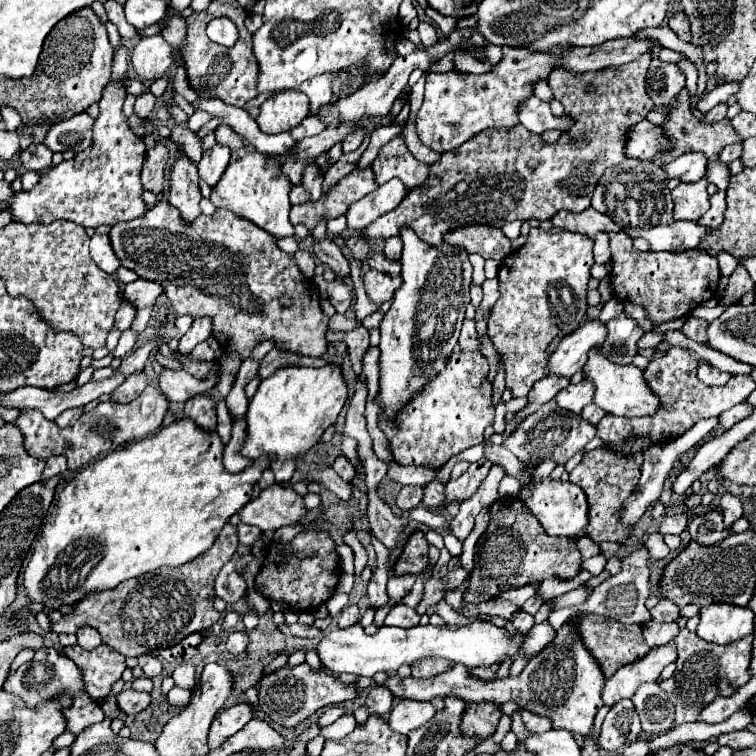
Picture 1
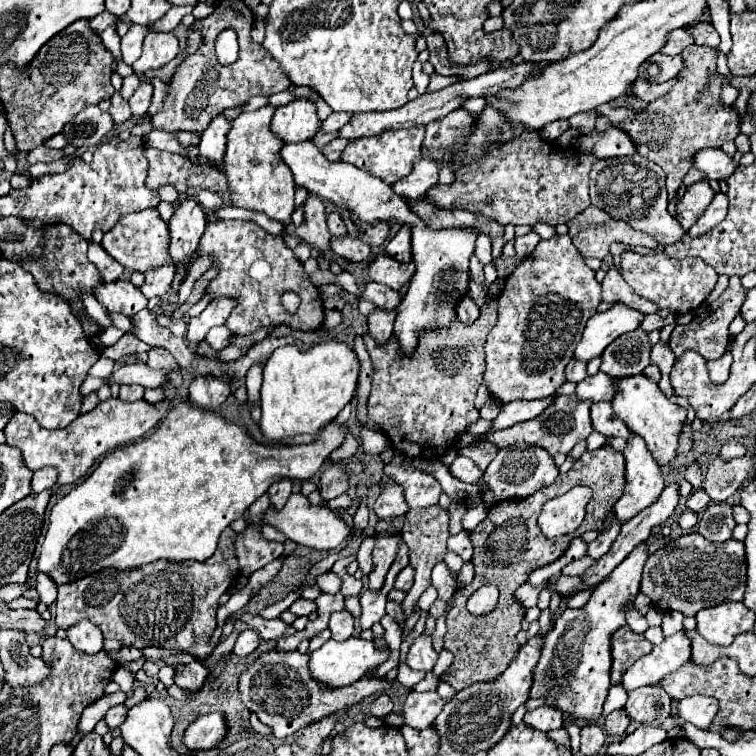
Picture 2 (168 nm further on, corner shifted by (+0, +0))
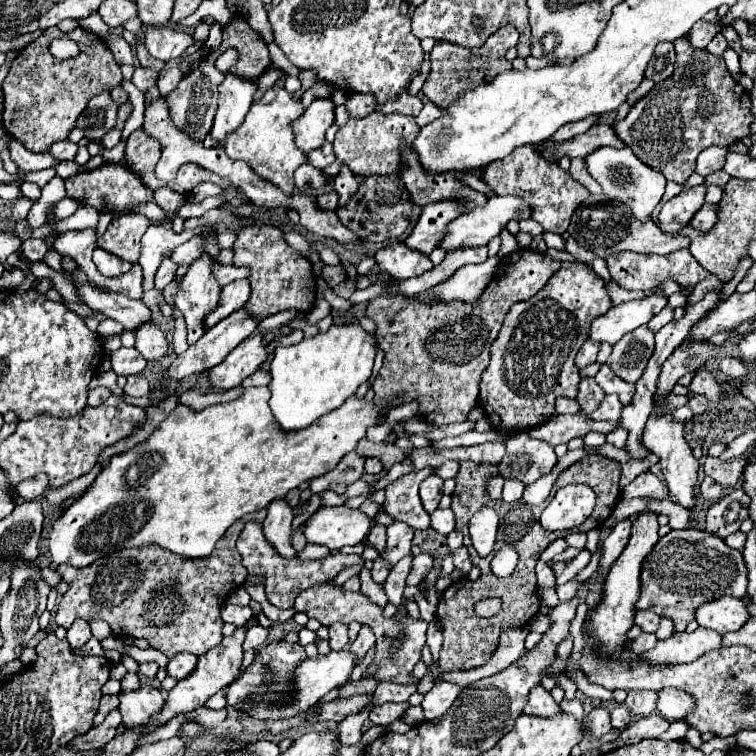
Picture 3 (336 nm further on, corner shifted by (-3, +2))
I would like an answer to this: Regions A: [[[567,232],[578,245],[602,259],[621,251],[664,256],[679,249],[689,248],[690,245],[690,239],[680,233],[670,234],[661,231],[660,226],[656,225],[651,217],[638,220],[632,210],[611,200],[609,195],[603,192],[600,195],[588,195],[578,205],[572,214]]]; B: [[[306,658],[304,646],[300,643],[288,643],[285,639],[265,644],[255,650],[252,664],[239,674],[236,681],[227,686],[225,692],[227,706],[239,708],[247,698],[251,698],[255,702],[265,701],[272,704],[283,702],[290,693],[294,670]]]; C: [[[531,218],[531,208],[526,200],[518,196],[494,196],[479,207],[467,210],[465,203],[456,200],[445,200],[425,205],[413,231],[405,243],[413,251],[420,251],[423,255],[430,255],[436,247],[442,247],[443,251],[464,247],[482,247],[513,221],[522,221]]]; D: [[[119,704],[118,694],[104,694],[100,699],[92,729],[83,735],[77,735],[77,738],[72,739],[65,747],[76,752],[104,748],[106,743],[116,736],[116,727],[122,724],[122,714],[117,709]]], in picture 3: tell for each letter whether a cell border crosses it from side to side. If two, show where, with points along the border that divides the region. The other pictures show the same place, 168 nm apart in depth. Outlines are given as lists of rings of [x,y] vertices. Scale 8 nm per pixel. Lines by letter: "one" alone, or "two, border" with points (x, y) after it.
A: one
B: one
C: two, border (467, 211), (459, 215), (446, 227), (439, 246)
D: two, border (116, 708), (112, 709), (98, 724), (93, 726)

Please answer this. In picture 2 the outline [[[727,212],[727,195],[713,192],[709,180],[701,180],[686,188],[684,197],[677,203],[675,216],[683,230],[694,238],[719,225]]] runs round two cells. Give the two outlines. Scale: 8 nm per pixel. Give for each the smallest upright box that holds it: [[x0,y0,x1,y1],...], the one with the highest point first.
[[675,180,715,232],[687,191,728,237]]

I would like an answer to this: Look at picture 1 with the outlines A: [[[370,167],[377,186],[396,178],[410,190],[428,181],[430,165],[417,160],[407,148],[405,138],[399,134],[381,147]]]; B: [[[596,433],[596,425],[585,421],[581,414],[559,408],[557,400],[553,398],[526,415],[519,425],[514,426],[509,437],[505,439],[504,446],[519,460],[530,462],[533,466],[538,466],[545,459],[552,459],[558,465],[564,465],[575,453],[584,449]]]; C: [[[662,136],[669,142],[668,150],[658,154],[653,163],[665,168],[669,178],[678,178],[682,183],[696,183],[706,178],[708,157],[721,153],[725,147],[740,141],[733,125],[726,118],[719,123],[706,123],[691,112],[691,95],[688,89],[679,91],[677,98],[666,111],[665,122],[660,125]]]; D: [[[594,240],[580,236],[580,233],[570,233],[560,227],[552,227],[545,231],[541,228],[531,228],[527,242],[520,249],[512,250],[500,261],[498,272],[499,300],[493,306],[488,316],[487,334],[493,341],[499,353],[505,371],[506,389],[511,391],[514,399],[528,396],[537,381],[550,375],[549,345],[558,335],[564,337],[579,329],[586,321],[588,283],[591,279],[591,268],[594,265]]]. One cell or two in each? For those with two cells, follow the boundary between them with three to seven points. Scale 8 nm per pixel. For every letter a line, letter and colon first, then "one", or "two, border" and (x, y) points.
A: one
B: one
C: two, border (707, 158), (701, 152), (691, 150), (662, 166)
D: one

